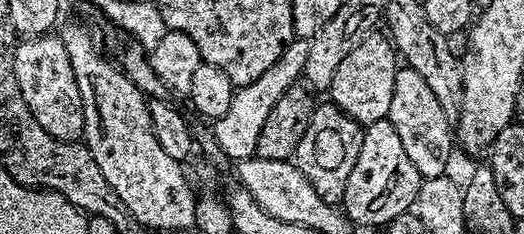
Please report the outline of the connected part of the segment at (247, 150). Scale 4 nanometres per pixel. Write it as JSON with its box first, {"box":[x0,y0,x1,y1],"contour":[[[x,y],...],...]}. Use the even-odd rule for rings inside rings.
{"box":[215,40,309,160],"contour":[[[304,40],[293,41],[292,45],[287,46],[282,52],[282,56],[278,56],[276,63],[270,68],[266,68],[266,72],[262,72],[262,76],[258,76],[258,80],[239,87],[232,98],[230,108],[226,108],[226,112],[221,118],[215,119],[216,139],[220,141],[220,147],[224,149],[225,155],[229,159],[232,157],[236,158],[235,160],[243,160],[255,155],[258,135],[262,132],[262,124],[266,124],[266,116],[270,116],[270,108],[274,108],[274,104],[278,104],[278,100],[282,96],[282,92],[286,92],[286,88],[297,85],[298,79],[304,73],[308,45],[309,43]]]}

